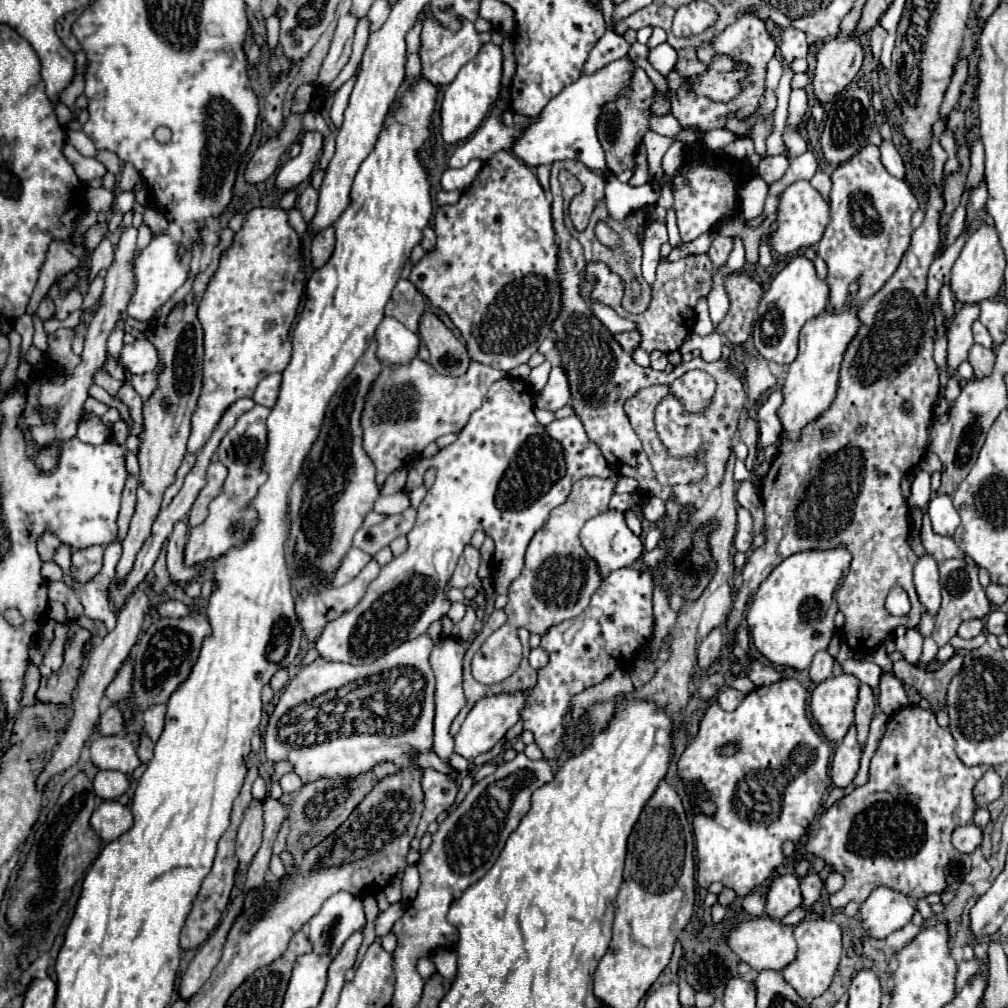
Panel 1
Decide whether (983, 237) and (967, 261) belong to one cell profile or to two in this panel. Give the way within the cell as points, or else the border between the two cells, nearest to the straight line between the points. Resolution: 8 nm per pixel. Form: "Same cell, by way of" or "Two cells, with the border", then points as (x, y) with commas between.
Same cell, by way of (972, 245)

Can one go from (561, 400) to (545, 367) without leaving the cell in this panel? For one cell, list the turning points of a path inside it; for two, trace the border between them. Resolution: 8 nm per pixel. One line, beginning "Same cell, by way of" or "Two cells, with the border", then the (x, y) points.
Two cells, with the border (535, 395), (542, 392), (543, 387), (545, 387), (545, 385), (547, 384), (553, 363)

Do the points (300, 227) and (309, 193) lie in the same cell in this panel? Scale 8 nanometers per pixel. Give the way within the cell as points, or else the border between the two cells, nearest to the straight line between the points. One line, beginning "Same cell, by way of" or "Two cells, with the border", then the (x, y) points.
Two cells, with the border (296, 206), (296, 208), (298, 208), (298, 210), (301, 212), (301, 215), (303, 216), (305, 223), (308, 224)

